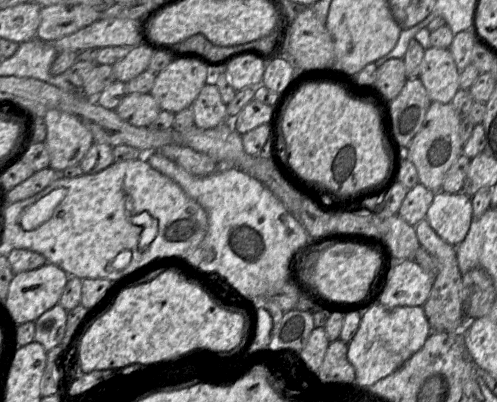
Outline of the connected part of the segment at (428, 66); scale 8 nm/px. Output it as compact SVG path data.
M431 46L424 51L419 79L432 102L451 102L460 89L459 74L448 48Z

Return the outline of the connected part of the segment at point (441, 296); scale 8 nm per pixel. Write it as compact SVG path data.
M426 218L421 219L414 228L419 245L435 259L438 267L437 273L433 277L429 297L422 305L424 313L433 331L458 333L464 328L464 315L461 303L462 274L458 268L455 247L442 240L432 229Z

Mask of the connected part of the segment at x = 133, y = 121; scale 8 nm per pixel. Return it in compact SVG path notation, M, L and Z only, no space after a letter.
M126 94L115 109L126 122L137 127L148 127L161 111L157 101L150 94Z

